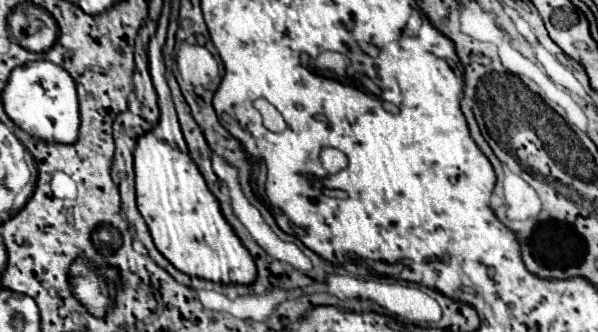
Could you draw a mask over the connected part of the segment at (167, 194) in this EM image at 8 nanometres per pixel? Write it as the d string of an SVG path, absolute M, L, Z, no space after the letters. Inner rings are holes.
M134 161L136 201L156 249L182 273L224 285L252 285L256 265L224 219L194 161Z

